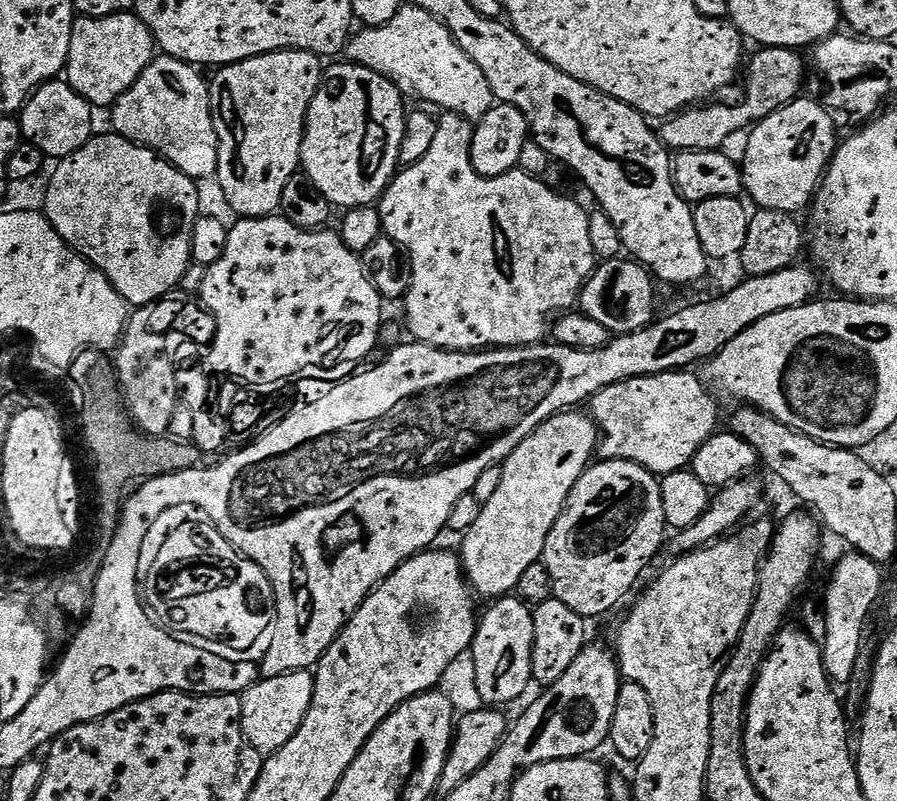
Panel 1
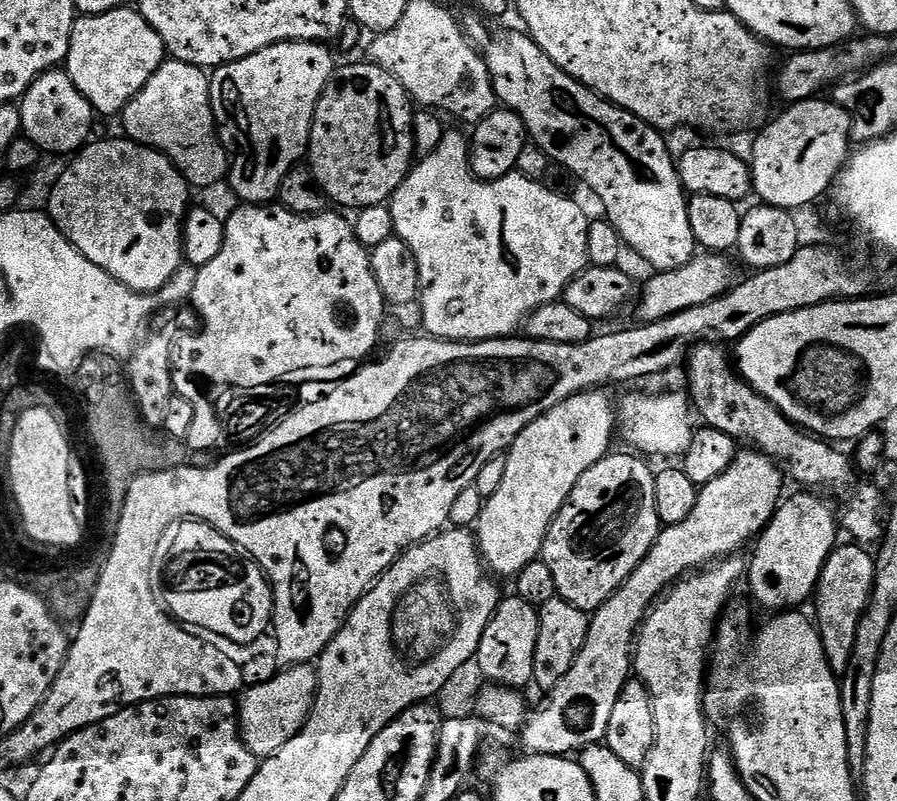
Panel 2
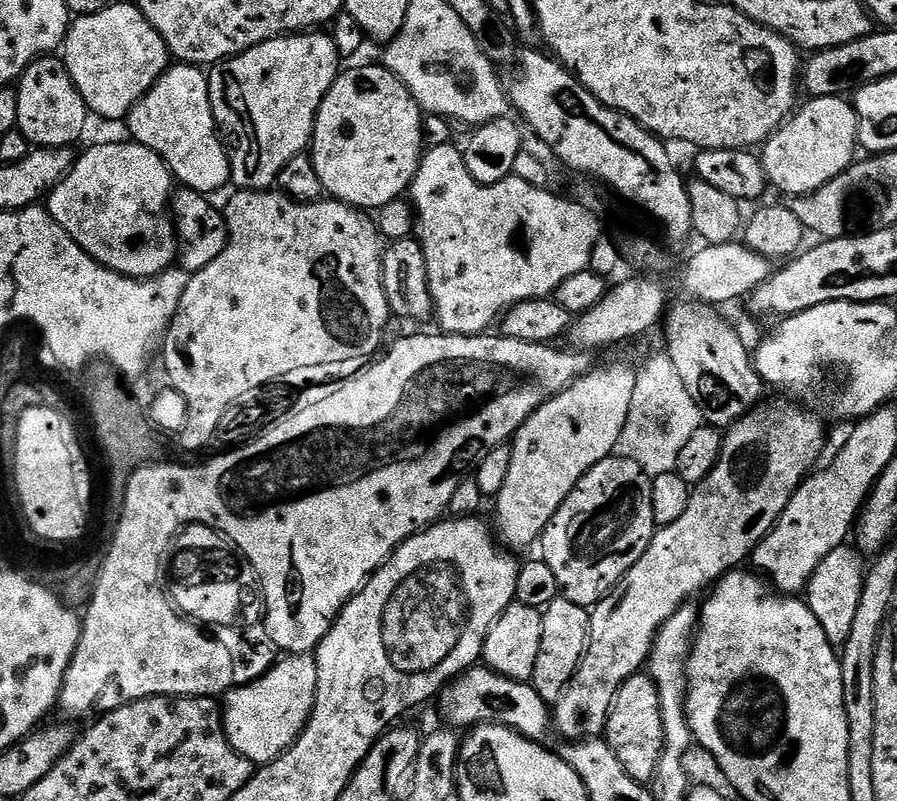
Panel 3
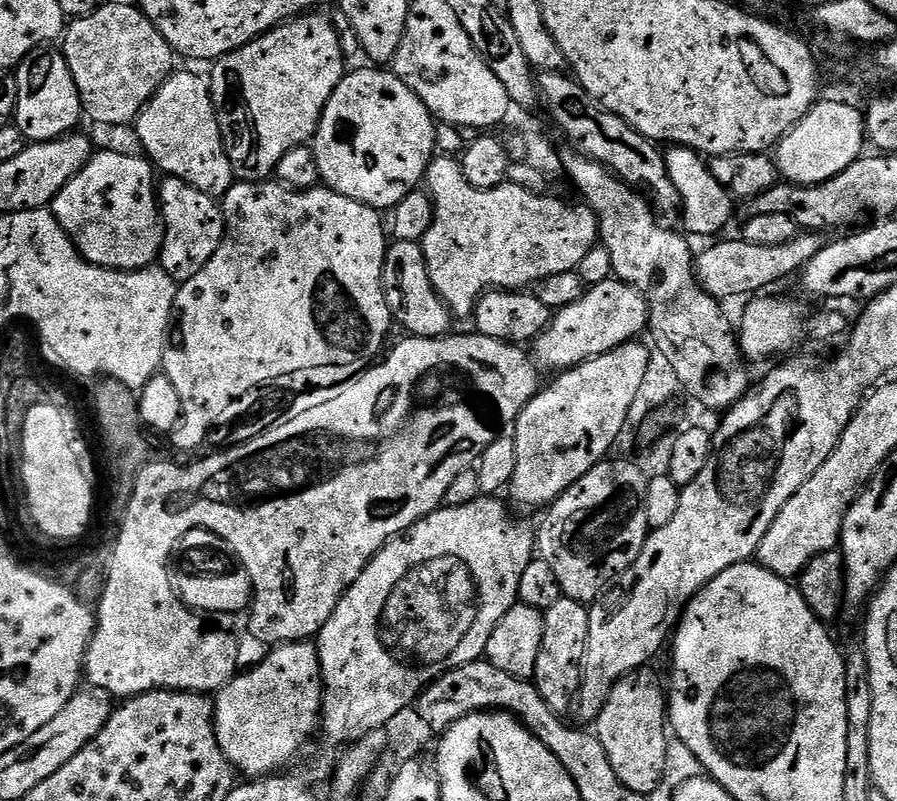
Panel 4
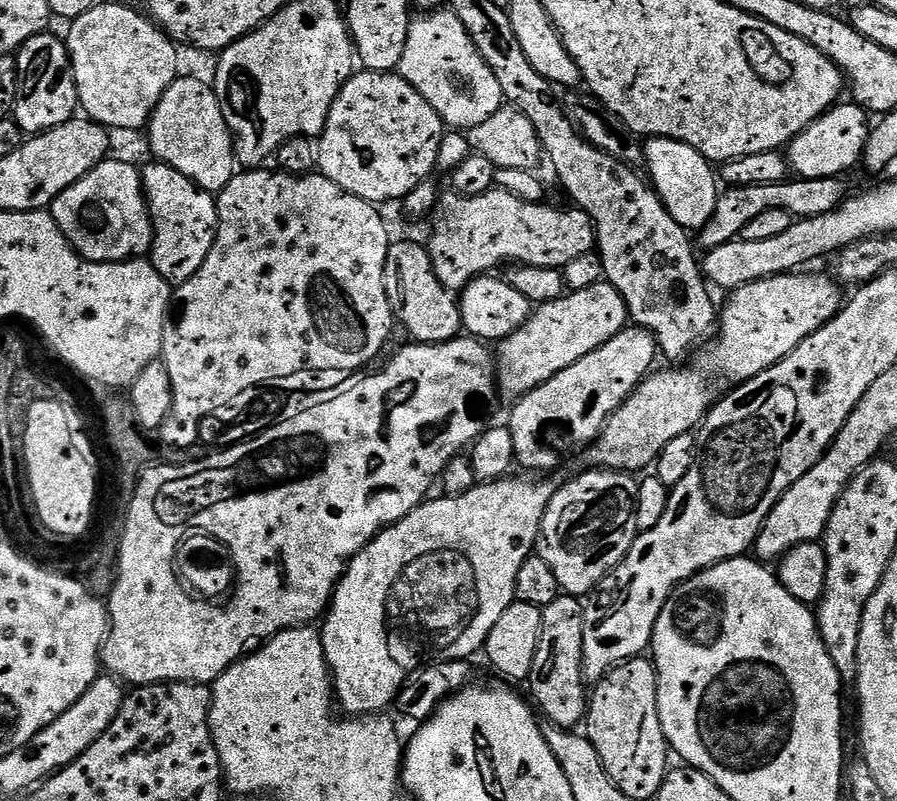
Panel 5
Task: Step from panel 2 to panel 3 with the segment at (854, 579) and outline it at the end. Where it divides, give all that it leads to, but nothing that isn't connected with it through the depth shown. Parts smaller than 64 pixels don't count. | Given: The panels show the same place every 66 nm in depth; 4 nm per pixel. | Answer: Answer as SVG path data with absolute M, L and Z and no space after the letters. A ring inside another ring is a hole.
M851 545L835 547L811 575L804 591L806 605L822 625L827 640L834 648L843 647L846 638L850 636L851 623L854 622L858 600L864 588L866 566L861 559L861 553Z

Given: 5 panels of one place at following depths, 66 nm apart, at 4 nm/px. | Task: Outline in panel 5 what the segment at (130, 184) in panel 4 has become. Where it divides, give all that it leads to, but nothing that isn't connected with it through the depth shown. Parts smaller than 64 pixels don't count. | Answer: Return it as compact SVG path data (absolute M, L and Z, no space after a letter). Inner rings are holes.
M109 158L94 166L74 186L70 186L53 202L50 209L62 234L71 242L76 253L96 264L121 264L124 260L144 258L152 251L152 219L144 201L144 182L139 167L124 160Z

